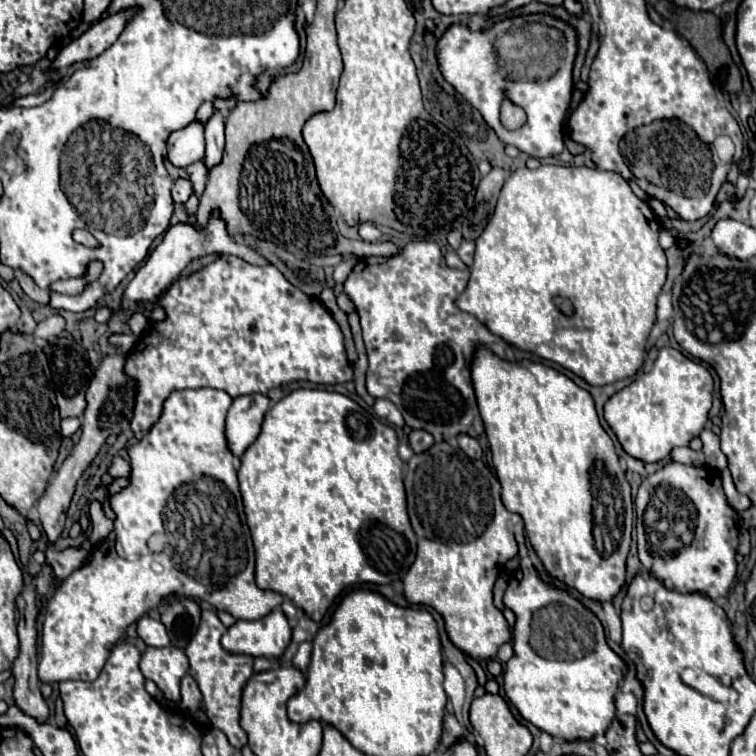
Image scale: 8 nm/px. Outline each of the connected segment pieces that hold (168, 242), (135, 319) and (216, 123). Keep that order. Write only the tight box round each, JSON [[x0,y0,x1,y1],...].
[[123,209,269,309],[125,311,149,337],[205,109,225,169]]

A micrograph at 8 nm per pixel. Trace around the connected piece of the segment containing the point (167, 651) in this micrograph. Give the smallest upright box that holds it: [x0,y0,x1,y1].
[141,647,189,703]

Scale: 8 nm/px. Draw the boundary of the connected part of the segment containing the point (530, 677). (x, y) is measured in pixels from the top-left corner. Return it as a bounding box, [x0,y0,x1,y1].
[503,567,627,741]

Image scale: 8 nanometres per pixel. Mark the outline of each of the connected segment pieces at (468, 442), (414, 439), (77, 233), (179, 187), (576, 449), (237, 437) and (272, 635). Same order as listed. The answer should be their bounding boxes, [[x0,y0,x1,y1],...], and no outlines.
[[457,433,481,459],[409,429,433,453],[73,229,99,248],[173,179,193,203],[471,347,635,601],[227,393,269,457],[221,609,291,657]]

